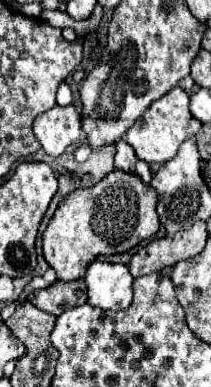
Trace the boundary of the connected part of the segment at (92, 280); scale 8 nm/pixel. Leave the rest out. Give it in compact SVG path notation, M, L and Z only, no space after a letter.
M92 261L84 277L88 285L88 303L100 309L128 309L132 303L132 281L128 267L122 263Z

